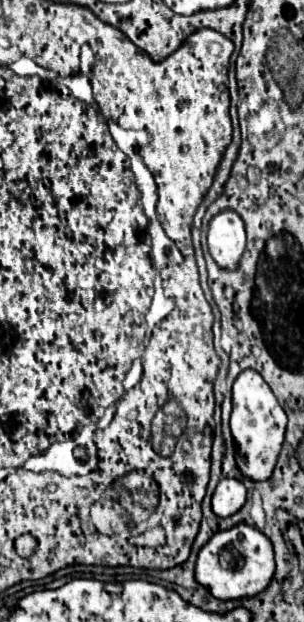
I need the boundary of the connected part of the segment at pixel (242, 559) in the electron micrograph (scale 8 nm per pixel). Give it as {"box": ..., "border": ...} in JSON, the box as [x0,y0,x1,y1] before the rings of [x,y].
{"box":[196,523,274,599],"border":[[[240,523],[228,531],[216,533],[200,551],[196,559],[196,581],[210,591],[216,599],[242,599],[262,593],[274,577],[274,551],[270,539],[250,527]]]}

